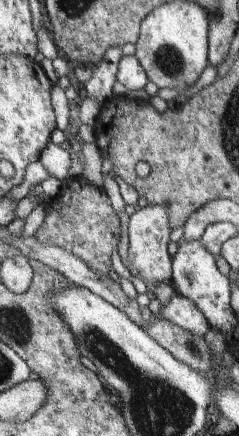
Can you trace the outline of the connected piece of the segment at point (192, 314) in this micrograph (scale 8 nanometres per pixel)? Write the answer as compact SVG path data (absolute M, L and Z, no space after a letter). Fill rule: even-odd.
M177 292L163 310L160 310L159 315L198 337L203 337L209 328L205 317L199 312L194 302Z

